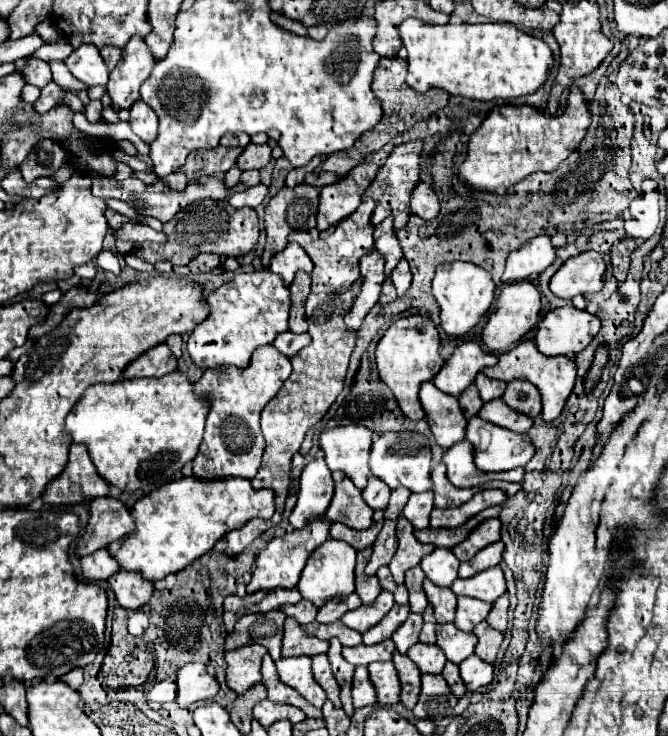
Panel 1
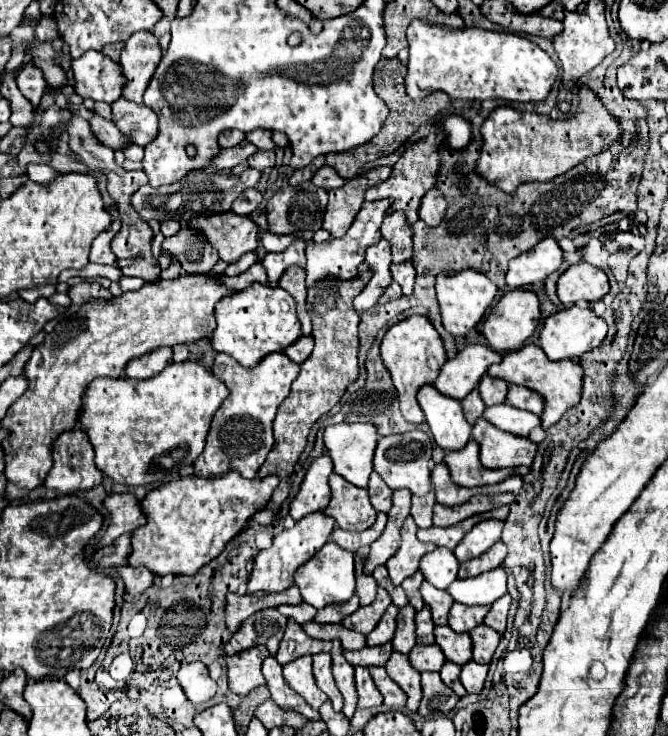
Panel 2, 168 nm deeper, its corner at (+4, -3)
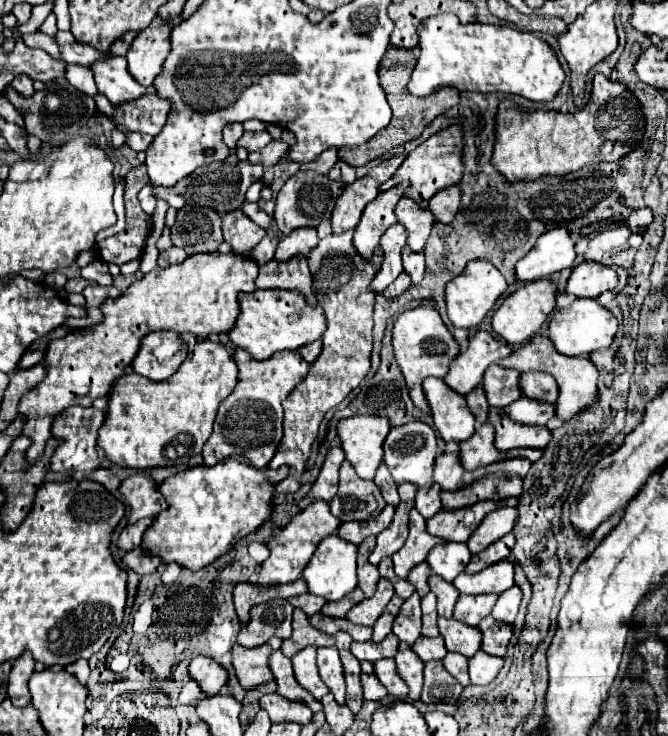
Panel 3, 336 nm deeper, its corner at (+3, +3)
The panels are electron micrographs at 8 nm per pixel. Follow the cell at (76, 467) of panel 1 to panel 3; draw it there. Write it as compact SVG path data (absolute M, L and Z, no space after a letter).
M68 407L52 423L52 435L64 439L60 449L52 455L50 471L66 473L60 455L70 455L80 439L88 441L88 451L96 453L98 429L104 423L104 413L96 407Z

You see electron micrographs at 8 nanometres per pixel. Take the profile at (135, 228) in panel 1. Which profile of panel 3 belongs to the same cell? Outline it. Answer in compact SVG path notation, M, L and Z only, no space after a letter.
M296 255L288 261L268 261L260 267L260 275L256 279L258 289L294 289L300 291L310 305L316 303L316 295L312 291L312 275L306 263L306 257Z

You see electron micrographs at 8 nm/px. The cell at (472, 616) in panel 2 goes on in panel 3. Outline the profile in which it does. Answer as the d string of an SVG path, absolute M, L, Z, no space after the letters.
M460 595L456 609L454 609L454 619L476 627L486 615L490 615L498 595Z

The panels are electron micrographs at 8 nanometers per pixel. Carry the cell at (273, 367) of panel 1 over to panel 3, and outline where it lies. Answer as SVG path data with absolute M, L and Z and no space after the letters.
M238 349L234 361L238 365L238 383L232 395L220 403L214 431L202 451L204 465L214 465L230 455L242 455L254 467L262 469L270 463L282 439L282 401L298 383L304 381L310 365L298 351L284 351L282 355L274 355L274 359L256 361L248 351Z

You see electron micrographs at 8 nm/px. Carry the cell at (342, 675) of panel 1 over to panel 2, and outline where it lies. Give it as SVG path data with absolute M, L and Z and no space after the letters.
M333 641L331 657L333 657L333 677L345 699L343 713L347 719L351 719L355 713L355 705L357 705L357 693L355 693L355 681L353 681L353 667L345 661L339 641Z

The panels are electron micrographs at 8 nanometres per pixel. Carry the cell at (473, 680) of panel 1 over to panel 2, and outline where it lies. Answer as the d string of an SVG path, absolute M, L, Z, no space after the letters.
M469 661L461 667L461 683L469 693L479 693L483 689L485 677L487 677L487 665L479 665L475 661Z

